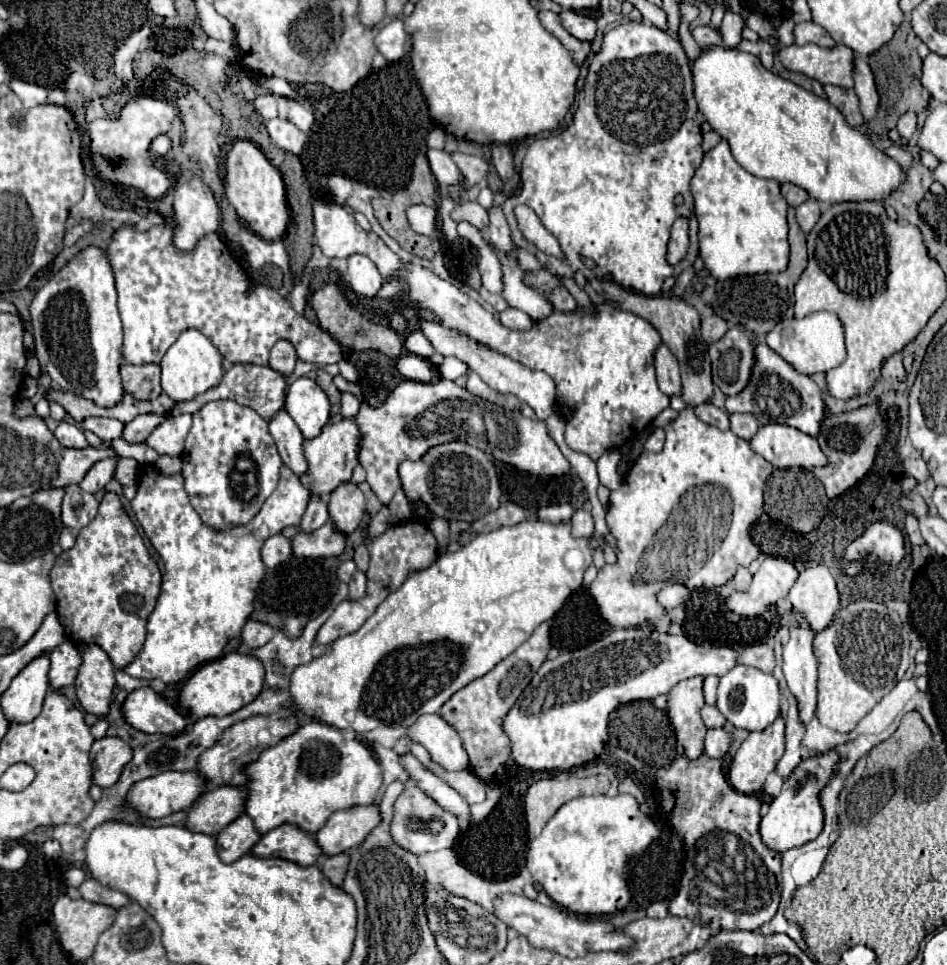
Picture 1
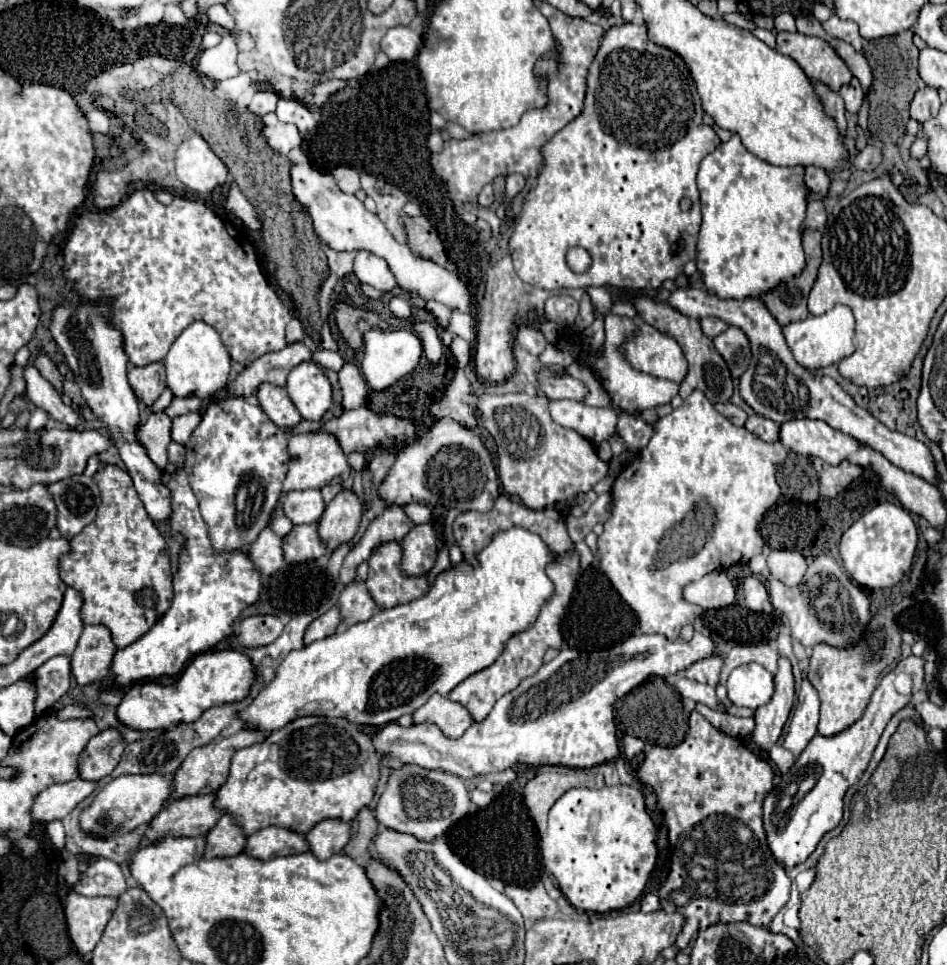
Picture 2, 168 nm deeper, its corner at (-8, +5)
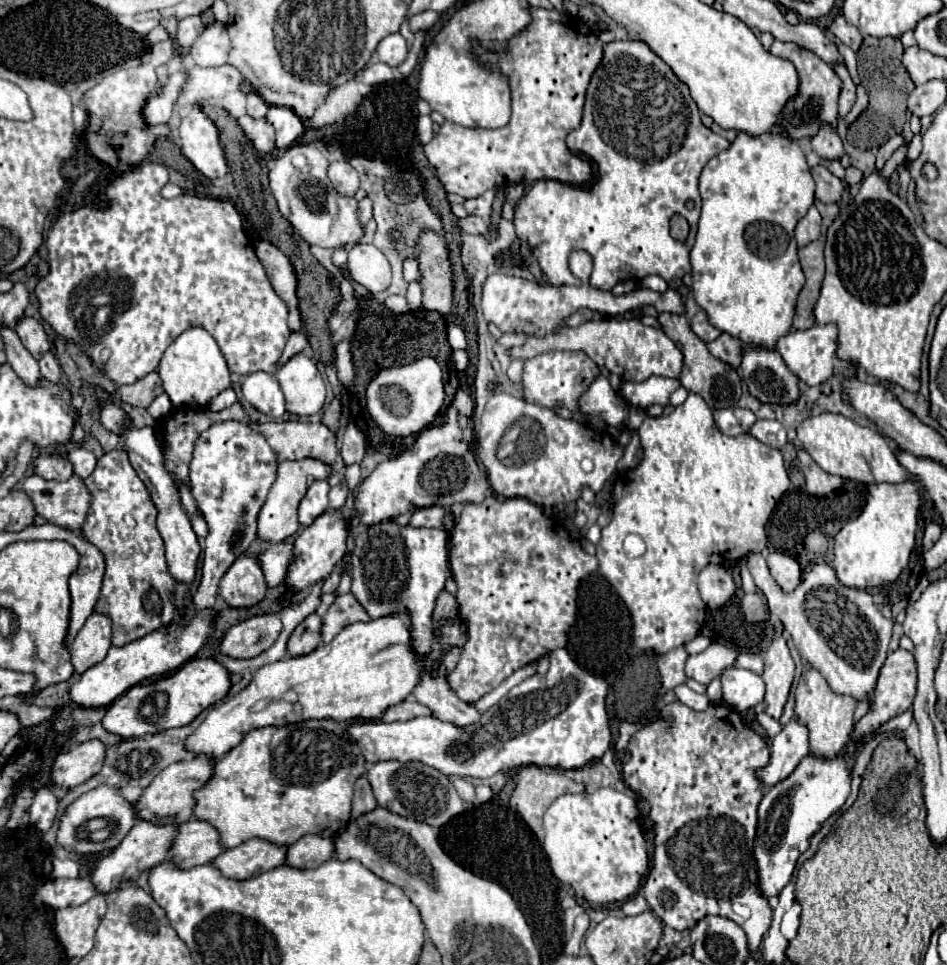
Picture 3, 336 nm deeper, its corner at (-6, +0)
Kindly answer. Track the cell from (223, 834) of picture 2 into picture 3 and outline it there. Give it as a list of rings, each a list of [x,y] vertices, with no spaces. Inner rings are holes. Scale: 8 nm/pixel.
[[[190,820],[180,824],[178,836],[170,848],[172,860],[178,868],[194,868],[210,864],[226,848],[220,842],[218,830],[204,820]]]

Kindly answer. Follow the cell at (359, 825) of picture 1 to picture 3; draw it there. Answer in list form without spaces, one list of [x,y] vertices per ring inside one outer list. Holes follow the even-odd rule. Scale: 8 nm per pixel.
[[[306,834],[288,848],[286,864],[294,868],[318,868],[334,856],[334,840],[318,834]]]

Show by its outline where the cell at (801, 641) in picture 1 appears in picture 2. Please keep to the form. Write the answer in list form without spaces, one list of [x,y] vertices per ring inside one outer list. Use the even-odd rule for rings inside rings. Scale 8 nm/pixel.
[[[804,675],[802,689],[798,695],[798,707],[790,719],[788,733],[782,739],[782,747],[790,751],[794,757],[798,757],[804,751],[804,747],[810,743],[810,739],[816,735],[818,707],[820,707],[820,699],[816,695],[816,689],[812,687],[812,683],[808,683]]]

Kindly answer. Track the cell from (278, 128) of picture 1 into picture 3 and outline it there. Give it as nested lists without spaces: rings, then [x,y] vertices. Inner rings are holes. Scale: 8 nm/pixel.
[[[240,116],[238,118],[242,130],[246,132],[246,136],[252,140],[254,148],[260,152],[272,152],[276,148],[274,140],[276,140],[276,132],[272,128],[272,124],[268,124],[266,118],[256,120],[252,116]]]

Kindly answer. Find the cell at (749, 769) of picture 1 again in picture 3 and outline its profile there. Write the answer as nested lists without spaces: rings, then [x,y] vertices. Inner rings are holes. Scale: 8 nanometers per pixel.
[[[776,638],[772,646],[764,654],[764,674],[762,680],[766,682],[766,714],[774,720],[780,720],[784,706],[790,696],[790,686],[794,678],[794,662],[784,638]]]

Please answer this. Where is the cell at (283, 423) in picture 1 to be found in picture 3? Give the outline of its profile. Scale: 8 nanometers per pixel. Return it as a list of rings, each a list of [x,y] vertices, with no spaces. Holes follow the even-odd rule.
[[[268,372],[248,374],[246,382],[242,384],[242,394],[256,410],[260,410],[266,416],[280,418],[286,412],[284,394],[274,374]]]

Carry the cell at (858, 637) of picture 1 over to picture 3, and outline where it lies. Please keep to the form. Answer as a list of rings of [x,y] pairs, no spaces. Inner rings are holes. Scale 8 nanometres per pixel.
[[[814,668],[806,670],[800,676],[798,688],[796,688],[796,716],[800,722],[804,722],[810,730],[810,750],[816,756],[834,758],[850,740],[852,722],[854,722],[854,710],[856,700],[852,696],[838,696],[836,692],[830,692],[830,686],[826,684],[824,676],[820,672],[814,672]]]

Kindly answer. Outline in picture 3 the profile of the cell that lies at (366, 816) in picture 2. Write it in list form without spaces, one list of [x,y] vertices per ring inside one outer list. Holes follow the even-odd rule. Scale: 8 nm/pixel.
[[[358,778],[354,788],[354,800],[352,800],[352,820],[356,820],[358,816],[364,816],[366,812],[372,812],[376,806],[378,804],[374,800],[370,782],[366,778]]]

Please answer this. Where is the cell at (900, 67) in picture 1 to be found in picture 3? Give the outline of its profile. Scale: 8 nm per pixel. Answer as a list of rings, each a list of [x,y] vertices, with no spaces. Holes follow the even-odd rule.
[[[864,38],[864,44],[858,50],[858,74],[862,86],[870,96],[868,108],[858,116],[858,120],[848,126],[848,142],[856,148],[878,148],[890,136],[900,134],[906,122],[906,100],[914,90],[906,68],[902,68],[904,46],[900,38]]]

